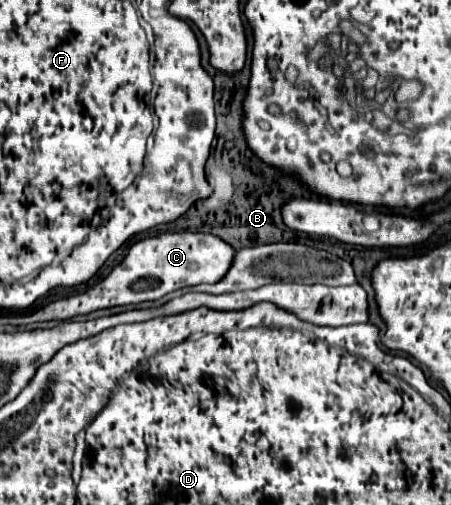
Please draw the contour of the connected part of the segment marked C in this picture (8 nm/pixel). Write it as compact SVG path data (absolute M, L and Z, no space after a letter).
M162 233L156 237L142 239L134 243L124 257L120 265L114 267L114 271L102 279L96 287L64 297L58 301L52 301L34 313L28 313L28 323L40 323L40 321L52 321L52 319L70 319L76 315L86 315L96 309L106 309L114 305L130 305L130 303L142 303L142 301L156 301L172 291L200 285L200 283L214 283L220 281L226 271L230 269L234 249L224 243L222 239L208 235L208 233Z

